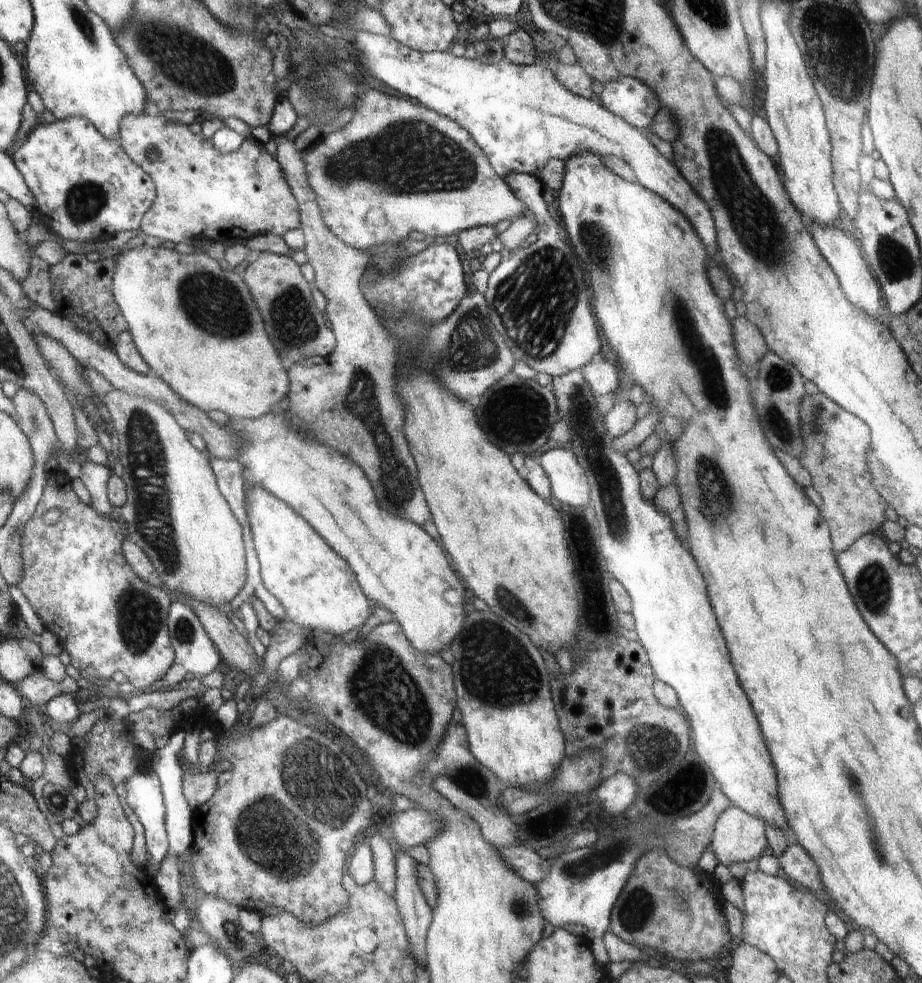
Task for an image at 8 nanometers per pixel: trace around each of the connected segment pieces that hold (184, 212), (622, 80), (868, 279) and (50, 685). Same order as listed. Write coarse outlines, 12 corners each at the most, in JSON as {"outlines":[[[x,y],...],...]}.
{"outlines":[[[127,115],[160,188],[141,228],[170,242],[279,239],[301,226],[253,136],[221,155],[196,126]],[[624,75],[603,85],[601,105],[639,131],[662,107],[656,91]],[[808,226],[842,292],[888,317],[858,241],[835,226]],[[41,666],[17,682],[27,704],[43,710],[58,695],[79,690],[72,677],[51,680]]]}

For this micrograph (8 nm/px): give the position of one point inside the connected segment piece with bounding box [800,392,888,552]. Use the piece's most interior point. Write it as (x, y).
(836, 442)

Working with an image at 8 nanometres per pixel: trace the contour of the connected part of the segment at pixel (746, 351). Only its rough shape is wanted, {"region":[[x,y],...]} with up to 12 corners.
{"region":[[736,318],[736,350],[744,364],[771,352],[750,320]]}

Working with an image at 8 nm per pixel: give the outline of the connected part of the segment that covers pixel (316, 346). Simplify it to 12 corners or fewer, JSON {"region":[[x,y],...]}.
{"region":[[261,252],[245,279],[286,368],[334,334],[300,265]]}

